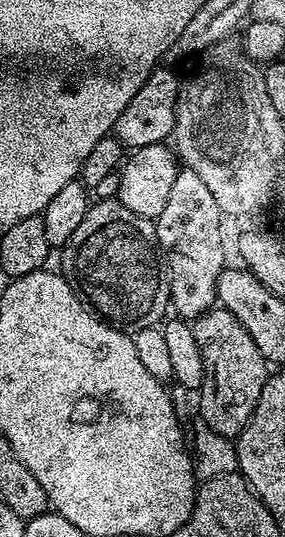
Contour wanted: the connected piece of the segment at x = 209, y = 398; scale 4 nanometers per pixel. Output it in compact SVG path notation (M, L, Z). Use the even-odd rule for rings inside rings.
M212 306L197 317L193 322L193 338L197 338L205 362L205 378L197 389L198 419L204 420L209 430L217 430L217 434L238 437L255 413L261 390L267 384L269 361L257 350L257 342L249 338L249 330L221 306Z

